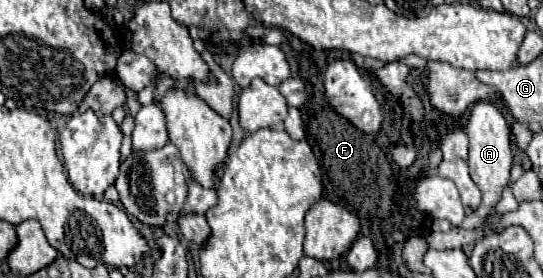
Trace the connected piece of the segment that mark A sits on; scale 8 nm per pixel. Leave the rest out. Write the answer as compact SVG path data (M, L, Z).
M477 102L467 118L465 132L469 136L469 168L471 168L471 178L483 192L483 200L477 210L473 210L465 220L463 226L465 230L475 230L487 226L487 218L493 214L497 202L501 200L503 190L511 184L511 166L513 166L513 154L511 154L511 144L509 144L509 126L501 114L501 110L491 104L491 102Z

